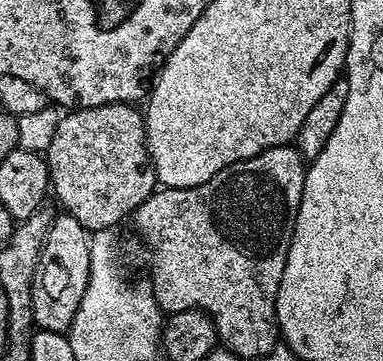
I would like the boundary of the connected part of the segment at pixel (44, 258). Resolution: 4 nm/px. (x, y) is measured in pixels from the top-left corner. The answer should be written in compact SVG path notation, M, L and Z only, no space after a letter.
M59 213L51 221L48 236L42 245L40 260L36 268L36 276L32 284L32 312L34 325L38 330L51 330L53 333L69 331L72 320L76 316L76 308L80 308L80 300L84 300L84 292L88 288L90 275L90 240L91 231L85 230L71 214Z

